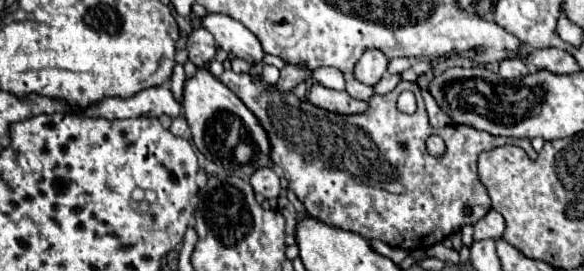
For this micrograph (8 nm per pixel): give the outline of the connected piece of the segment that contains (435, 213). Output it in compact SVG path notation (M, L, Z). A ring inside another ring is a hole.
M225 71L219 81L225 83L259 119L259 125L265 129L271 143L271 161L283 171L289 181L289 189L297 195L297 199L313 217L333 227L359 233L365 239L379 239L391 247L401 247L405 251L421 247L429 249L431 245L443 241L447 235L459 231L465 223L477 223L491 209L491 199L477 173L477 157L481 151L491 151L503 145L517 145L531 159L537 159L537 153L533 151L529 139L497 139L495 135L477 131L469 125L449 125L445 129L431 127L429 117L425 113L421 89L409 81L401 81L387 95L373 95L369 101L369 109L359 115L341 115L325 111L309 101L301 101L293 91L279 91L277 87L265 83L259 75L251 73L237 75L233 71ZM405 89L413 91L417 97L417 111L411 115L401 113L397 109L397 97ZM431 135L439 135L445 141L447 151L443 157L433 157L427 151L425 141Z

